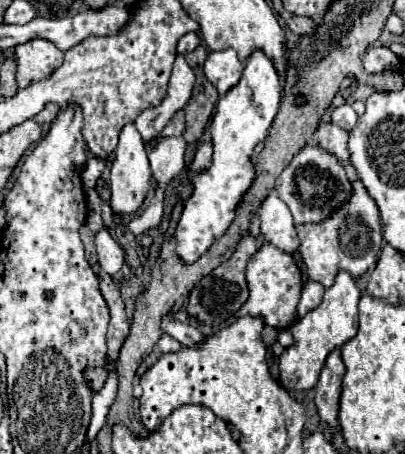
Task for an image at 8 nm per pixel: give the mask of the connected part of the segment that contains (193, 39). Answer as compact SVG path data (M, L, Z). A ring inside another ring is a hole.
M188 32L186 36L180 38L178 42L178 54L186 54L186 52L192 52L196 46L200 44L200 38L196 32Z

